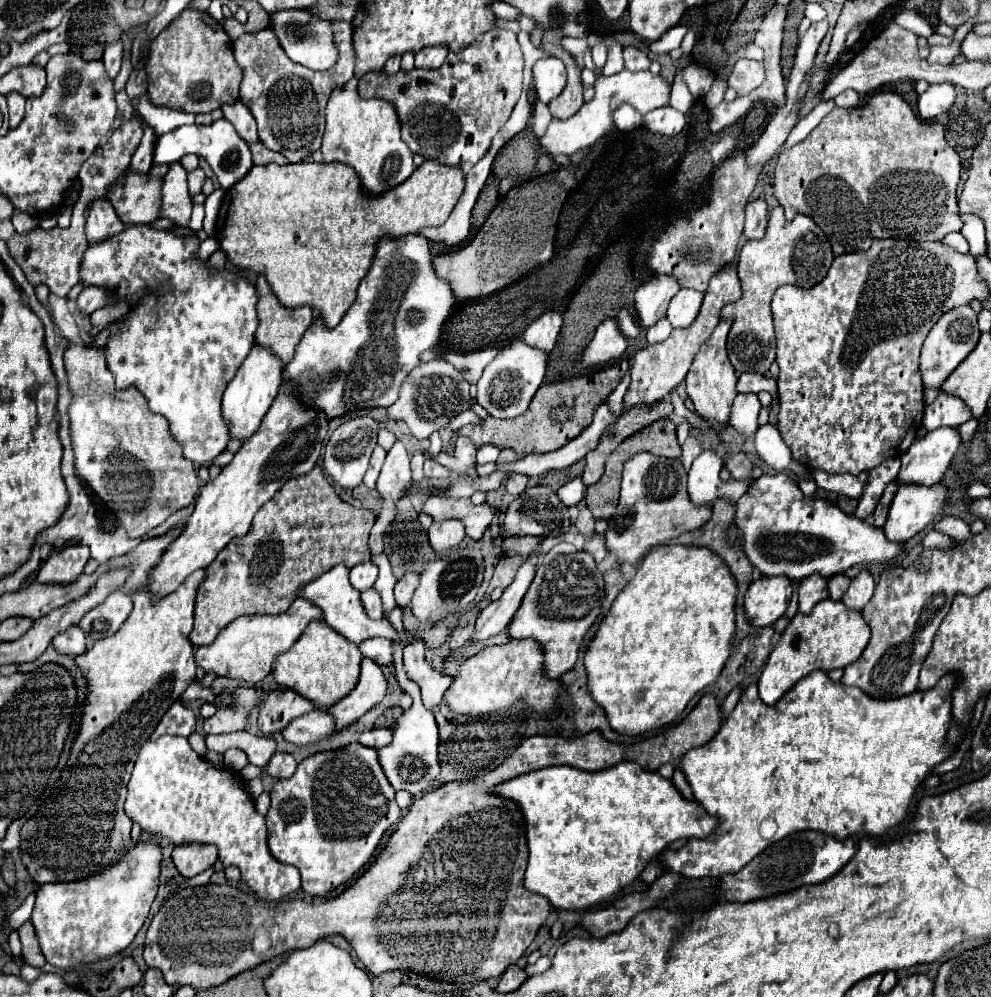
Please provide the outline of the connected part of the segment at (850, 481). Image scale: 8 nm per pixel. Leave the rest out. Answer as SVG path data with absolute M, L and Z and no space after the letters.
M811 471L813 479L817 483L817 487L825 489L825 491L835 491L835 493L843 493L851 499L859 499L861 491L865 491L865 483L869 481L869 473L861 473L861 475L829 475L825 471Z

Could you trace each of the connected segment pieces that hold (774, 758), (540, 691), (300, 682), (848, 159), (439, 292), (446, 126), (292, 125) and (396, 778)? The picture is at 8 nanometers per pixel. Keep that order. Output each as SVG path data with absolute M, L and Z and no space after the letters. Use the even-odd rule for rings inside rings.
M813 671L811 675L807 675L805 679L801 679L793 689L789 689L783 699L779 699L773 707L765 705L757 693L757 685L749 685L743 695L739 697L737 707L733 709L733 713L727 717L727 721L721 725L719 733L705 743L703 747L691 749L679 763L679 767L683 769L691 789L693 789L693 797L705 807L705 811L709 811L711 815L717 815L721 819L721 825L715 833L711 833L705 839L689 839L679 851L667 851L661 861L665 865L665 869L681 873L685 877L721 877L727 873L737 873L739 869L743 869L751 859L755 859L761 851L765 851L769 845L781 841L785 835L793 835L797 831L821 831L821 833L829 833L835 835L837 839L847 839L855 833L867 833L867 835L883 835L889 829L897 827L899 823L903 823L907 819L911 801L915 791L923 785L923 781L931 775L931 771L943 763L945 759L949 759L951 753L957 751L957 745L951 745L947 741L947 733L951 729L951 693L953 689L961 683L961 677L957 677L959 673L947 673L939 679L939 683L933 689L917 689L909 695L901 695L901 697L893 697L893 699L877 699L867 695L865 691L861 691L859 687L847 687L843 683L835 683L829 679L829 675L825 671Z
M509 639L505 645L489 645L461 663L453 683L443 693L443 701L455 713L469 717L483 717L503 709L507 711L519 701L537 713L555 709L557 697L567 685L561 679L545 675L543 657L545 651L541 651L541 645L535 639Z
M311 623L305 633L297 639L297 643L283 655L277 657L273 667L273 677L279 685L293 689L301 697L313 701L319 709L329 709L337 701L341 701L353 687L357 685L361 659L355 643L349 643L343 635L333 631L325 623Z
M875 93L865 107L833 107L833 111L807 135L807 139L783 151L777 157L773 173L773 195L785 209L787 219L793 219L799 213L809 215L827 235L833 253L843 255L865 251L873 239L891 237L941 241L947 233L959 231L963 225L955 197L959 177L961 161L957 151L947 145L943 125L919 119L897 93Z
M407 235L407 237L399 237L399 239L381 239L379 241L379 249L377 249L377 255L373 257L373 263L371 263L371 269L367 273L367 277L361 281L359 285L359 291L357 291L357 299L355 303L349 307L349 311L345 313L345 317L341 319L341 323L335 327L335 329L327 329L321 319L317 319L303 335L301 343L297 345L295 349L295 357L291 359L291 363L285 367L283 371L283 385L289 381L289 379L301 379L301 395L303 395L303 401L309 405L309 407L315 407L315 409L321 409L323 413L327 413L329 419L333 417L339 417L339 415L347 415L347 413L353 413L353 411L359 411L359 409L371 409L371 407L391 407L395 401L397 401L397 395L399 395L399 389L401 389L401 383L405 381L405 377L421 363L419 357L423 351L441 351L441 331L445 329L445 323L449 321L449 315L453 315L455 311L455 305L457 305L457 297L453 295L453 289L449 287L449 283L445 283L439 275L435 275L433 271L433 255L431 255L431 243L429 239L425 239L423 235Z
M491 29L479 35L467 49L459 55L449 53L447 61L435 69L413 69L409 73L399 71L397 75L381 75L381 71L369 71L359 79L359 95L363 99L383 97L395 103L401 133L411 153L419 153L425 159L437 159L441 165L461 165L461 163L477 163L489 149L491 139L497 131L507 123L519 95L521 95L521 79L523 79L523 55L517 43L517 35L505 29Z
M333 21L333 32L339 45L339 61L333 69L327 71L313 71L299 63L293 63L281 49L271 29L245 33L233 41L233 55L243 71L241 101L247 105L247 109L257 121L259 141L267 149L283 153L291 163L299 163L303 161L303 157L319 151L325 127L327 99L335 87L347 83L355 73L351 23ZM281 119L285 119L287 123L281 123Z
M393 639L391 643L393 643L393 663L395 663L399 684L412 697L413 705L395 723L393 743L389 747L379 749L379 761L381 761L381 767L383 767L385 775L389 777L389 783L393 785L395 791L403 789L403 791L409 791L415 797L419 797L419 795L423 795L425 791L431 789L431 783L435 783L435 779L441 773L439 727L437 727L437 721L433 719L433 713L423 707L419 687L416 683L407 679L405 665L403 665L403 647L401 647L401 643L397 643L397 639Z

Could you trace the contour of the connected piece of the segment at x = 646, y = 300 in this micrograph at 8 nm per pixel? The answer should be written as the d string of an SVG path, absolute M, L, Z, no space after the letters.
M653 275L647 283L643 283L635 293L635 311L639 315L639 323L649 329L659 319L665 317L667 305L671 297L681 289L673 275Z

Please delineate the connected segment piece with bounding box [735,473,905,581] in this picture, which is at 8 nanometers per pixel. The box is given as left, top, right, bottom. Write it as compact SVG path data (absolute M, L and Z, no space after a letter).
M787 473L761 475L737 501L735 517L743 535L743 549L763 575L785 575L793 581L813 573L831 577L853 565L887 565L905 551L905 543L889 541L881 527L845 515L823 497L805 497Z

